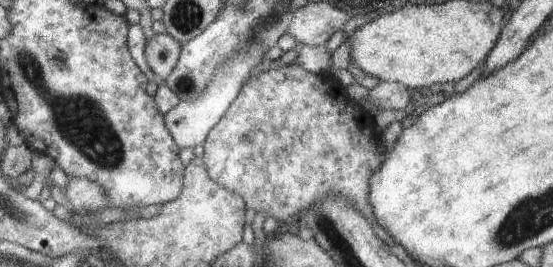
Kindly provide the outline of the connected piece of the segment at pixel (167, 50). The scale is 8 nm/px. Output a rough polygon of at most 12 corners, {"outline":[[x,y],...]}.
{"outline":[[168,34],[145,43],[150,69],[165,80],[178,63],[181,46]]}

